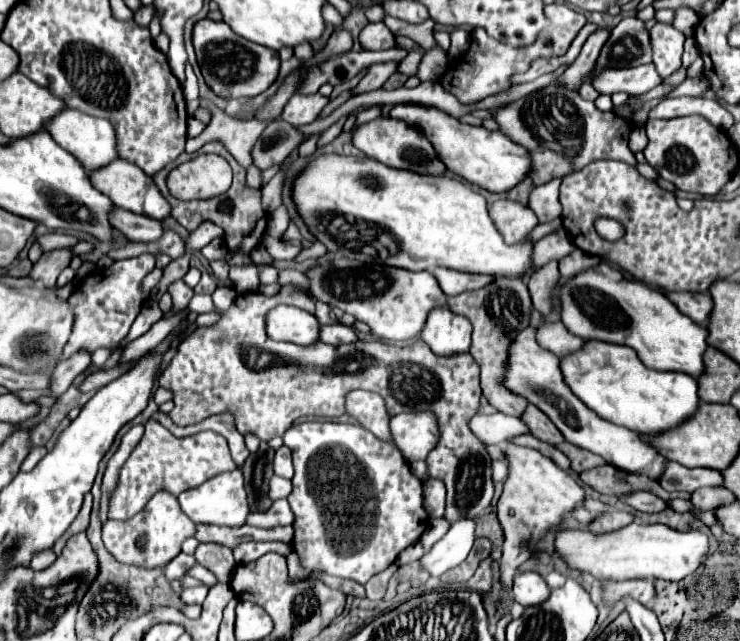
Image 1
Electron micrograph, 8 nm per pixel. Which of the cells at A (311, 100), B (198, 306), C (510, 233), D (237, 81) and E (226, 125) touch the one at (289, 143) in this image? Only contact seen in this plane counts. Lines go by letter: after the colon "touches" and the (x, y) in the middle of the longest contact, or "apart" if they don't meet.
A: touches (287, 121)
B: apart
C: apart
D: apart
E: touches (254, 142)

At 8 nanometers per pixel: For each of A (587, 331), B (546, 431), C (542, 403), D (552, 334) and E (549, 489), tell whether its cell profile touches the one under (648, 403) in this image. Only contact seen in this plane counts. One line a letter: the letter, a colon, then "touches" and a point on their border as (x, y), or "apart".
A: touches (639, 359)
B: apart
C: touches (588, 407)
D: touches (573, 351)
E: apart

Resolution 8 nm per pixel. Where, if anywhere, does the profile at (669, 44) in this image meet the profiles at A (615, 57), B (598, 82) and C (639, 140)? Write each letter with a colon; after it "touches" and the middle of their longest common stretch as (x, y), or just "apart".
A: touches (651, 46)
B: touches (656, 71)
C: apart

